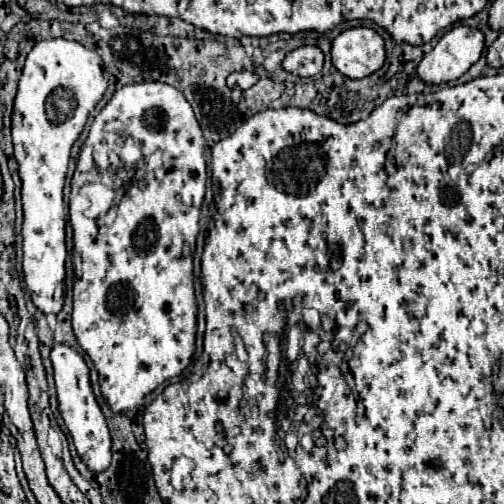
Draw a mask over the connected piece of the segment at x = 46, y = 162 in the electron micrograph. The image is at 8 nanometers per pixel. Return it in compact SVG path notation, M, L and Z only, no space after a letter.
M48 39L34 45L26 57L22 77L18 81L18 93L12 111L12 143L14 159L18 161L18 173L22 179L22 237L24 285L34 301L34 305L44 313L58 313L64 305L64 279L67 249L65 227L67 208L62 201L62 189L66 181L70 149L80 137L90 111L102 99L108 89L108 79L102 67L102 59L96 51L86 49L76 41Z

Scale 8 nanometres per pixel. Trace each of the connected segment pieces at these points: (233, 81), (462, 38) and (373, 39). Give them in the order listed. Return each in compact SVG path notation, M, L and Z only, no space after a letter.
M236 71L236 73L232 73L230 77L228 77L228 85L230 85L230 89L240 89L240 91L244 91L244 89L248 89L248 87L252 87L256 81L260 79L260 75L258 73L250 73L250 71Z
M458 25L442 35L436 47L424 55L416 75L426 85L440 85L462 77L484 49L484 35L478 29Z
M354 27L332 41L332 65L348 79L362 79L384 65L384 41L368 27Z

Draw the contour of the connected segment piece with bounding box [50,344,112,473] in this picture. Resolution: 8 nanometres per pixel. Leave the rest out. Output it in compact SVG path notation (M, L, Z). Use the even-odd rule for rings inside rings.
M56 344L50 351L52 367L54 367L54 381L56 381L56 397L58 397L58 413L64 419L64 425L68 427L74 447L84 461L84 465L92 473L102 473L110 467L112 451L110 451L110 431L106 425L106 419L96 403L96 397L90 387L90 375L88 365L84 359L70 347L64 344Z

